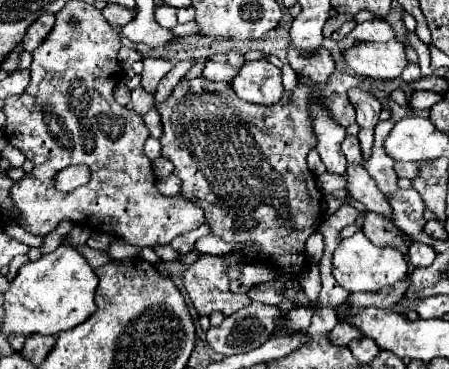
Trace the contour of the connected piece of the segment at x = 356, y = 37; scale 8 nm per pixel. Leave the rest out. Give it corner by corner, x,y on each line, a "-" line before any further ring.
377,18
375,20
369,20
369,22
363,22
363,24
357,24
351,34
347,34
347,38
343,38
339,42
339,50
347,50
351,46
355,46
355,42
387,42
387,40
393,40
395,34
393,34
393,28
389,26
387,20
379,22

